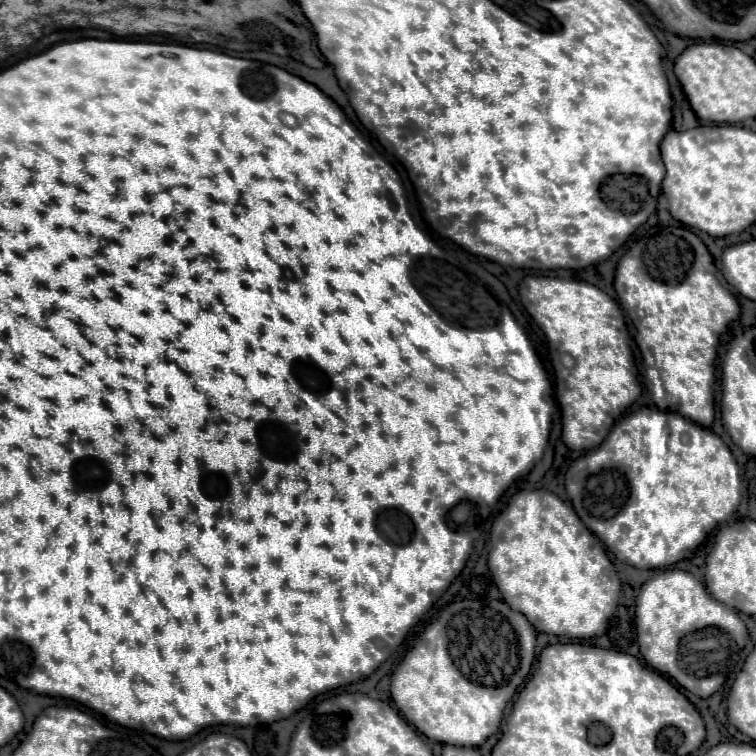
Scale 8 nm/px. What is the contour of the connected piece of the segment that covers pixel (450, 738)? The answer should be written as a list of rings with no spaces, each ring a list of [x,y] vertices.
[[[460,600],[460,602],[454,602],[448,608],[444,608],[434,622],[430,622],[426,626],[424,632],[406,654],[406,658],[394,670],[394,674],[392,674],[392,700],[398,706],[398,710],[406,716],[406,720],[412,726],[416,726],[418,732],[428,736],[430,740],[442,742],[442,744],[452,744],[452,746],[470,746],[470,748],[480,746],[488,736],[492,736],[500,728],[500,720],[502,720],[502,712],[504,712],[506,704],[512,700],[512,696],[516,694],[516,690],[520,688],[520,684],[528,676],[528,672],[532,668],[532,660],[534,660],[534,644],[536,644],[534,626],[520,612],[510,610],[510,606],[506,602],[502,602],[502,600]]]

